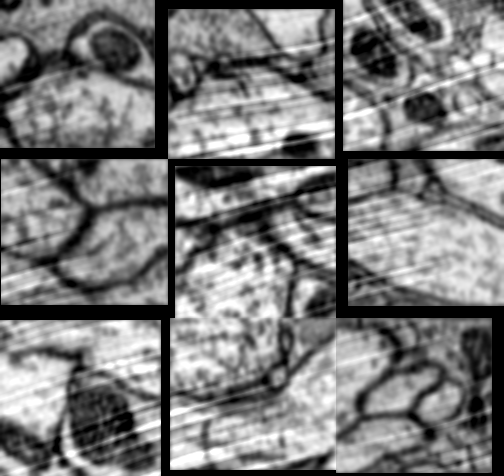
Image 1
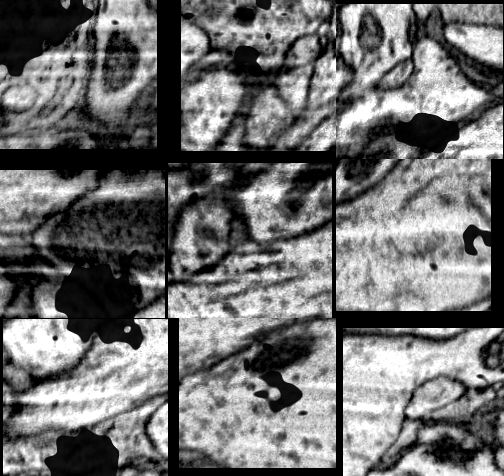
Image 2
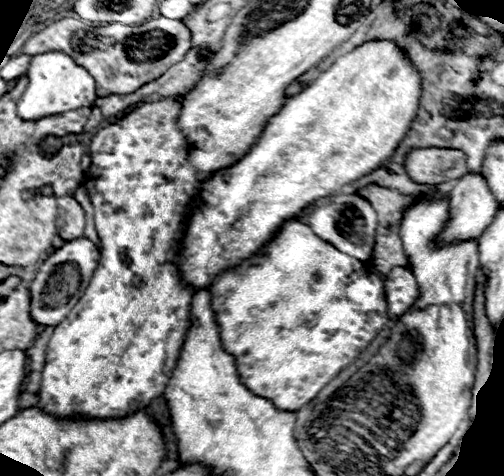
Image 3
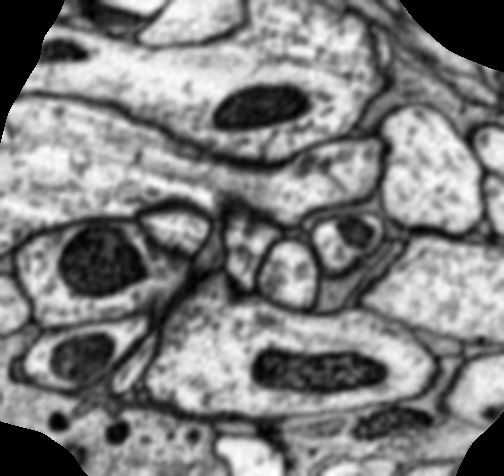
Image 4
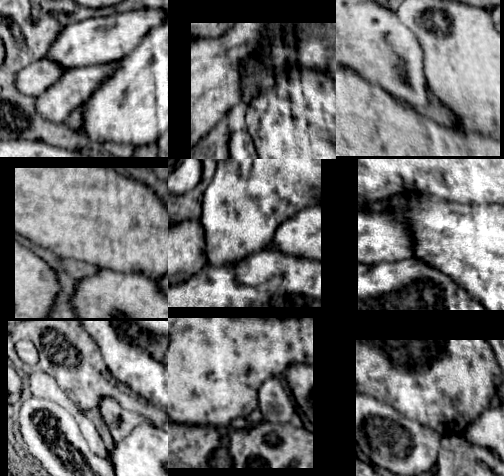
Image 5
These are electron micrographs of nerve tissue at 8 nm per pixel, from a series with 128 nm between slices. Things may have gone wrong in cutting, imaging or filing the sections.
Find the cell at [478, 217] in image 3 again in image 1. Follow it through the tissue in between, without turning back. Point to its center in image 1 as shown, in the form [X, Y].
[400, 394]

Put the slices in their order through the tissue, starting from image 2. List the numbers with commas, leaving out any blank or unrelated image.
2, 4, 5, 1, 3

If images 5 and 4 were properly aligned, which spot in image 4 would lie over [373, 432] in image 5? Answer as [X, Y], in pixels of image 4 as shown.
[94, 351]

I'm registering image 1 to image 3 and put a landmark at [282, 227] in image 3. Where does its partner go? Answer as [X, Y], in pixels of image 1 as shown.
[278, 265]

